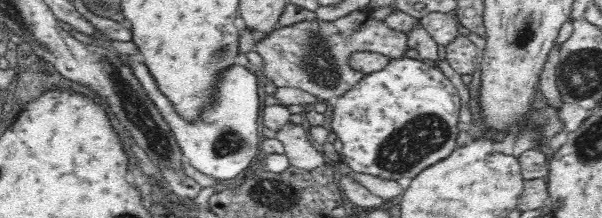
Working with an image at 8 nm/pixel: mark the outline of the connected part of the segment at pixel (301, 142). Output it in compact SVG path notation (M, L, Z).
M285 123L279 131L276 138L281 140L284 145L284 153L288 157L291 166L299 169L312 170L328 163L324 154L315 150L309 138L307 131L301 124Z

